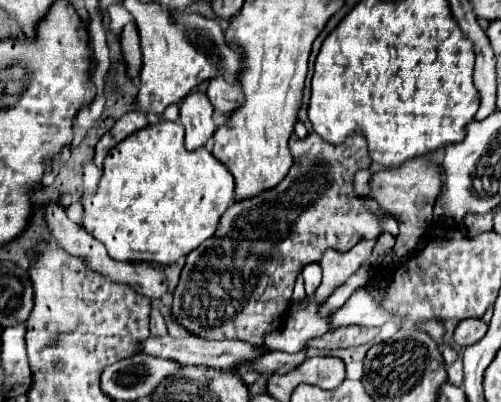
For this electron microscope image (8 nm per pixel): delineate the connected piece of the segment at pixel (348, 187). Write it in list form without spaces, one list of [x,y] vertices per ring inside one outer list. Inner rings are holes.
[[[310,130],[306,138],[292,134],[290,150],[294,154],[294,166],[288,176],[276,188],[256,198],[234,202],[228,212],[224,212],[216,234],[186,256],[180,282],[172,294],[170,312],[172,318],[194,336],[206,340],[244,340],[254,346],[264,346],[264,336],[284,326],[290,310],[290,292],[298,272],[306,264],[320,262],[328,248],[348,252],[360,240],[380,234],[378,218],[354,192],[354,174],[370,168],[364,136],[352,134],[348,140],[334,146]]]

